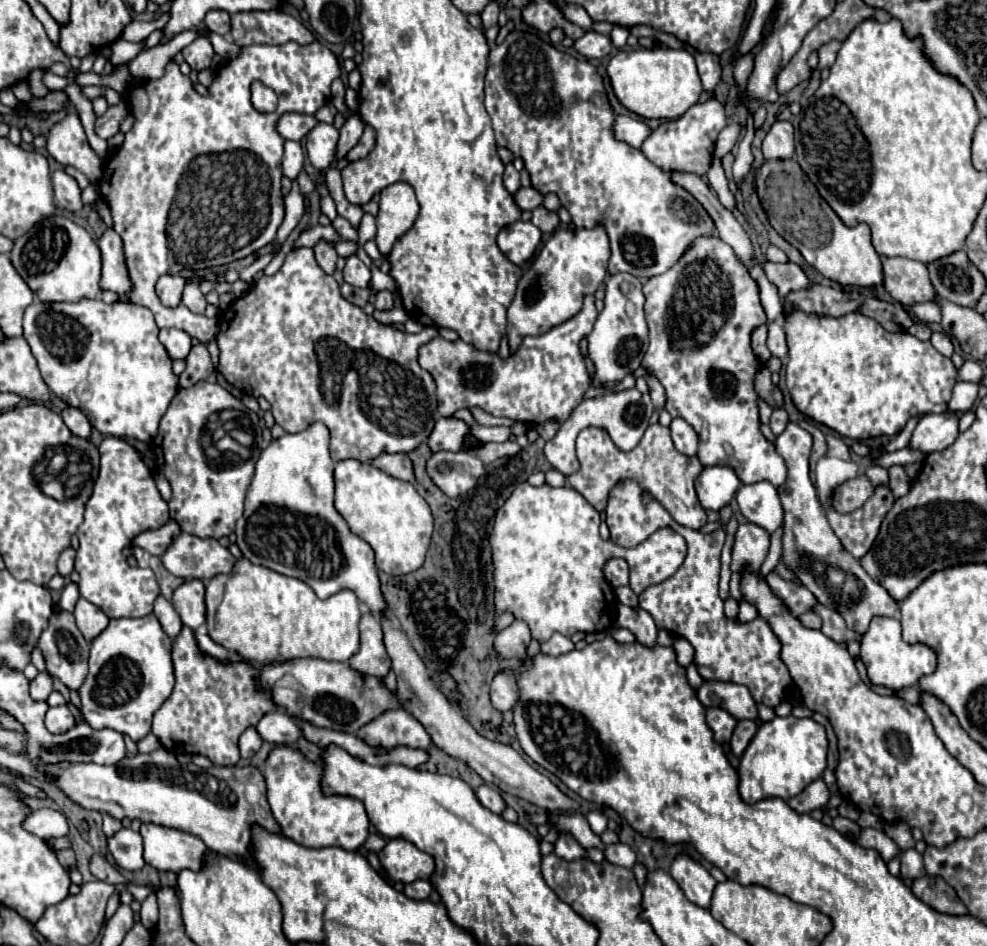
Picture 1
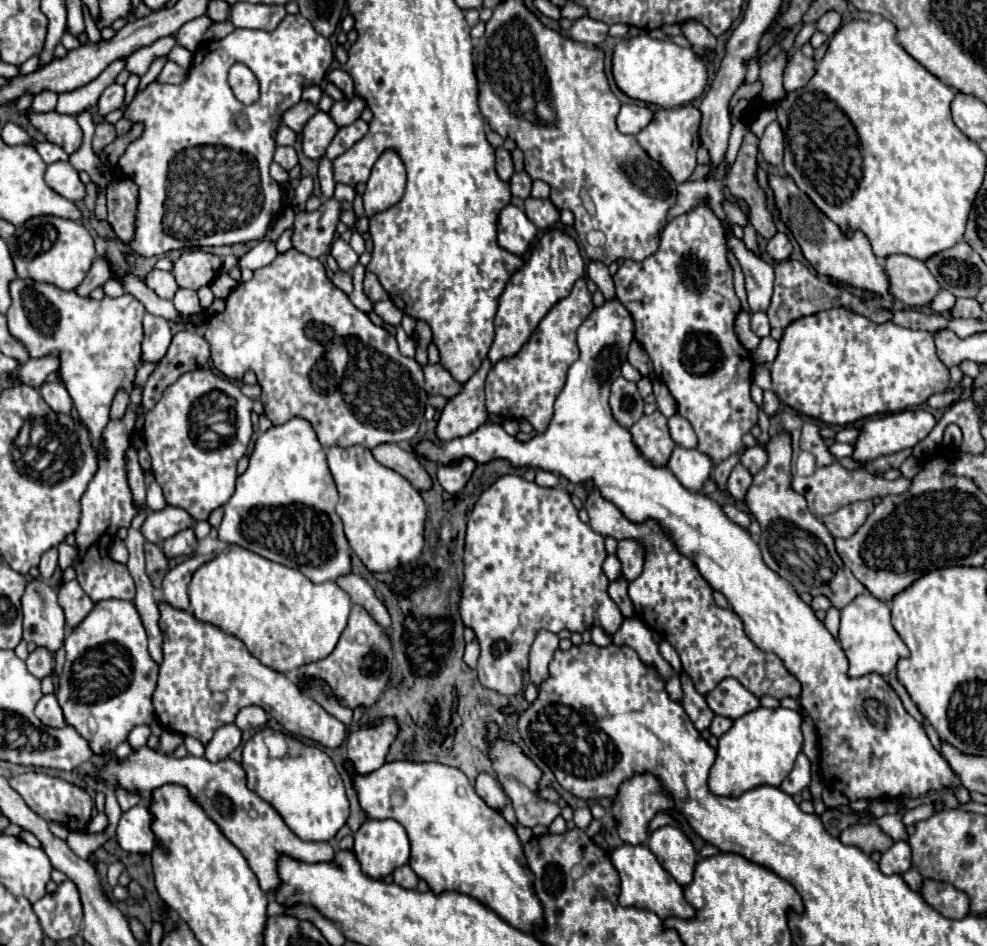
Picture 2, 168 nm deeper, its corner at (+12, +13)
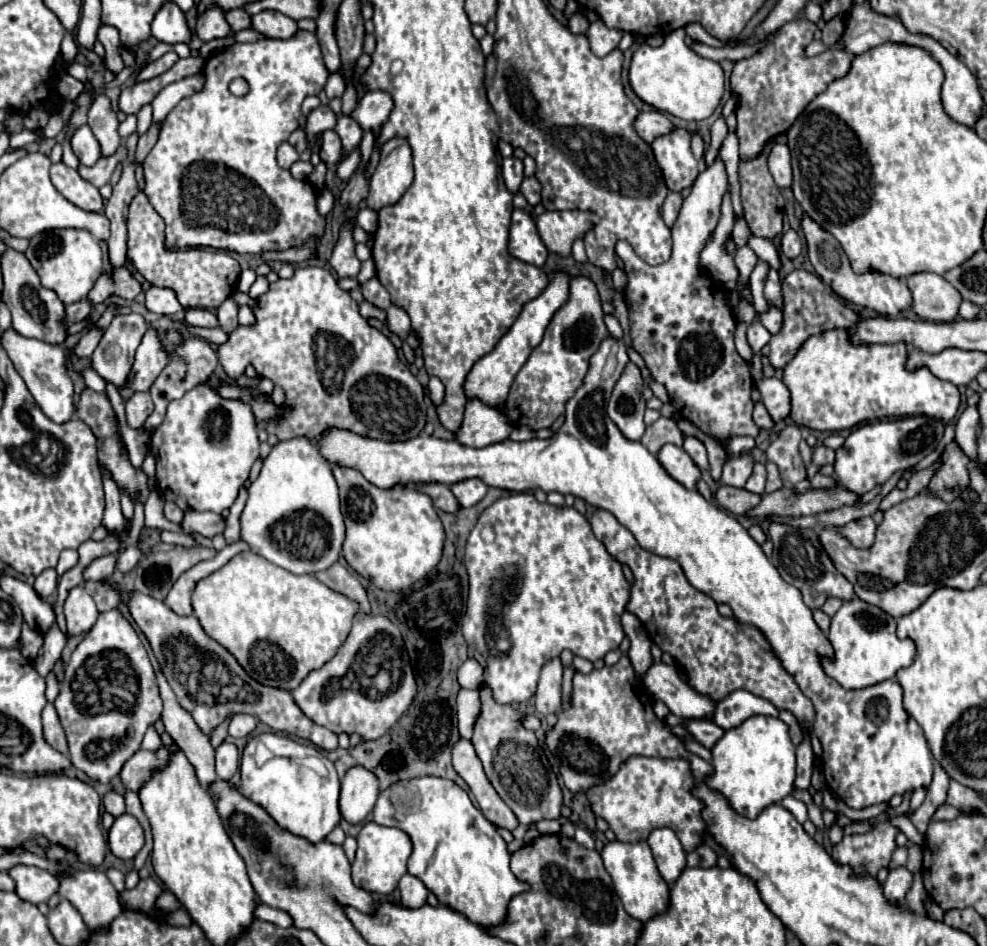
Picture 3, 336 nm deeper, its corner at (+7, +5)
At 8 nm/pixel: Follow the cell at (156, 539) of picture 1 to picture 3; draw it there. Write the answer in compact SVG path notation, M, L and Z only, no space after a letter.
M186 512L182 528L186 534L198 532L206 538L212 538L212 536L224 532L226 518L222 514L214 514L214 512Z

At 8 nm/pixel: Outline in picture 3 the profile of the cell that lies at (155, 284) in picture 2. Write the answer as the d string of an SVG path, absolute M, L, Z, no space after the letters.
M152 286L146 292L146 308L150 312L162 314L162 316L172 316L172 314L182 310L176 294L168 288L158 288L158 286Z

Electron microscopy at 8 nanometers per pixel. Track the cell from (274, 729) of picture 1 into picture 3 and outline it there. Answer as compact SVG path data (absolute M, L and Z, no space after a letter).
M234 714L228 726L228 734L234 738L246 738L256 728L256 718L250 714Z

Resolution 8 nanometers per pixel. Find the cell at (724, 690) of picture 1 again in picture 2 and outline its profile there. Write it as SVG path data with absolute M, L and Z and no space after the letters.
M725 678L721 680L721 684L717 684L717 688L713 692L709 692L707 696L707 704L709 708L719 714L719 716L727 716L727 718L741 718L743 714L759 708L759 698L753 696L739 680L735 678Z

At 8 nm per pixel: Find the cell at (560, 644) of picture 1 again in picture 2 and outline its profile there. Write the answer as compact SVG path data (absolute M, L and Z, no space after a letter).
M541 630L531 646L529 652L529 678L539 684L541 680L547 678L547 666L553 658L553 652L559 646L559 636L549 632L549 630Z

